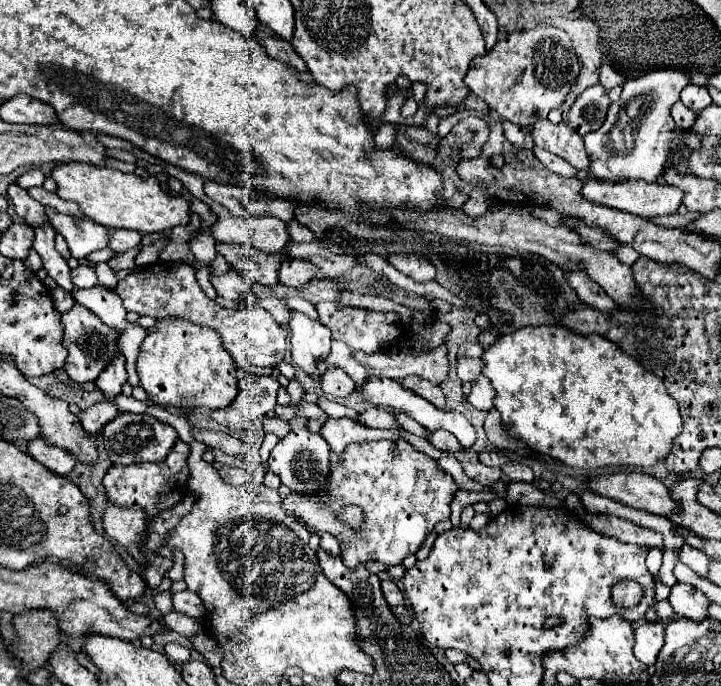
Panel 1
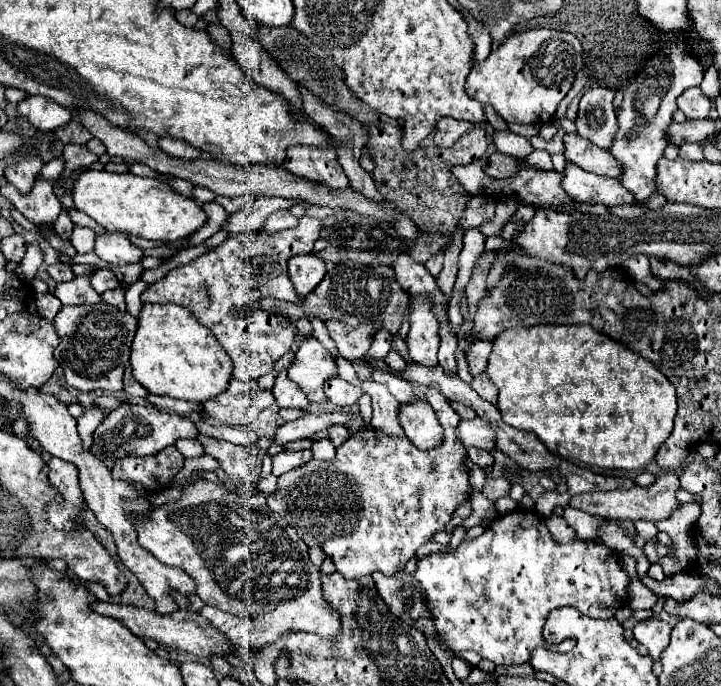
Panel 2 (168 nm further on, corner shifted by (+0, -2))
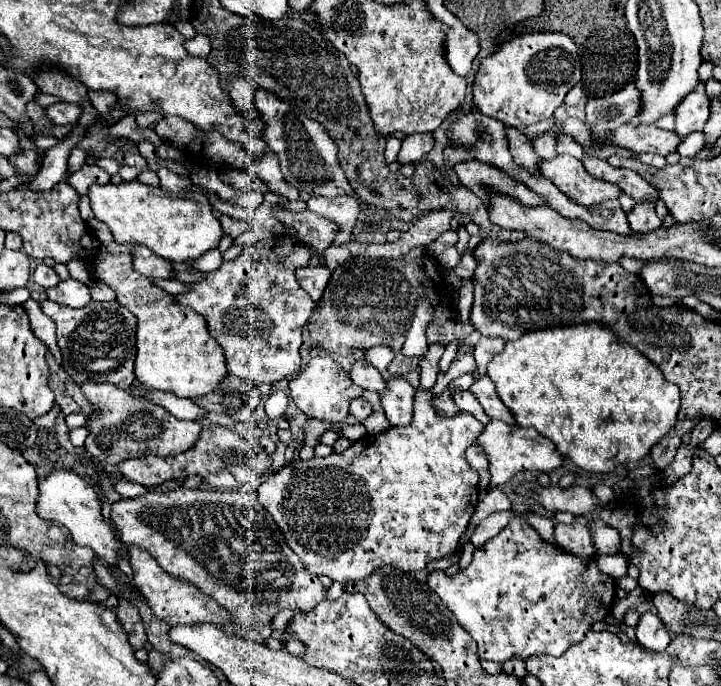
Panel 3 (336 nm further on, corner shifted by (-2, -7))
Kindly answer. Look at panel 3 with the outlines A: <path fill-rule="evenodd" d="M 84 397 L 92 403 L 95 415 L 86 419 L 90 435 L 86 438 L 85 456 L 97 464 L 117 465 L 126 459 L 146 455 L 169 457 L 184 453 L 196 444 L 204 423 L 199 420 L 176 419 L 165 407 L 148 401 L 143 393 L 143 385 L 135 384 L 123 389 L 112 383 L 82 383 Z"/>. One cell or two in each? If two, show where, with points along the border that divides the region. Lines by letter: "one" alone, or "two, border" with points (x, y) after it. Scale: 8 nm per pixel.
A: one

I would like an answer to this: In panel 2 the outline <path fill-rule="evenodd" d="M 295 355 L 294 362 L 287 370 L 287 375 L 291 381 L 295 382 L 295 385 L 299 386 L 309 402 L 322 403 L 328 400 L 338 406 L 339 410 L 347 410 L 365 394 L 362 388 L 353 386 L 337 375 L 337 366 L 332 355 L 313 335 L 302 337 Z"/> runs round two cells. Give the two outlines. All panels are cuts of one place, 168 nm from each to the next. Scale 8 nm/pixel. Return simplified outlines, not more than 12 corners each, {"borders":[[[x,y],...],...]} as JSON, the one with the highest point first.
{"borders":[[[302,337],[287,370],[309,402],[325,402],[337,375],[332,355]],[[338,375],[325,382],[324,395],[339,410],[351,408],[362,388]]]}

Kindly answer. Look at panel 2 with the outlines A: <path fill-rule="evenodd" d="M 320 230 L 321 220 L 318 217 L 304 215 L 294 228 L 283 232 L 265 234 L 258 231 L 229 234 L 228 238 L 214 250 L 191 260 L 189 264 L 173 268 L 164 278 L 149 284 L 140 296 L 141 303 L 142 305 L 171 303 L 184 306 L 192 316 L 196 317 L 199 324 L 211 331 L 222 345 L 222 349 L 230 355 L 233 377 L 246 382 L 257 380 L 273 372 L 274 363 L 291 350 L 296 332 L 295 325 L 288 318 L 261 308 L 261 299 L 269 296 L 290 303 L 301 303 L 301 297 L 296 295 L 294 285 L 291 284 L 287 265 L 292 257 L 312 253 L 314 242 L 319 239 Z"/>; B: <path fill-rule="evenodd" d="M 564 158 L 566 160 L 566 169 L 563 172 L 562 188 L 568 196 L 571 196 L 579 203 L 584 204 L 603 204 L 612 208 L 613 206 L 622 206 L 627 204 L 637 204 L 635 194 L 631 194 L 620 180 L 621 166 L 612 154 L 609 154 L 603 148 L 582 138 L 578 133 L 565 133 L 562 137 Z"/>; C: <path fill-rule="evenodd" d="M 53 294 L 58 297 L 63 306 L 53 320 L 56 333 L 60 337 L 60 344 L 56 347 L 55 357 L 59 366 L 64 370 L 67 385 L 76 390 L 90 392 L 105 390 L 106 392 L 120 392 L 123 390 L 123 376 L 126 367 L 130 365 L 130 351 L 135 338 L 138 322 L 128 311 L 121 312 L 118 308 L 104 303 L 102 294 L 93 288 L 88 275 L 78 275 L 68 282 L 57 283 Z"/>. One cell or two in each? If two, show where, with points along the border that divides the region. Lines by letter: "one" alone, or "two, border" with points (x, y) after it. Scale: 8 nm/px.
A: one
B: two, border (566, 161), (570, 161), (587, 171), (616, 179)
C: two, border (103, 303), (83, 303), (63, 305)

